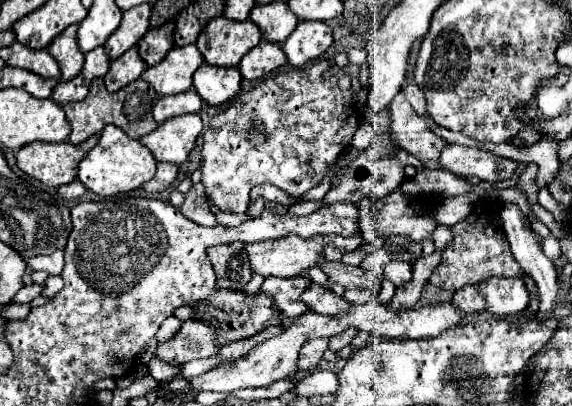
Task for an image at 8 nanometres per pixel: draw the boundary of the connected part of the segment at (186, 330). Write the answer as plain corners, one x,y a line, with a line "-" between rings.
184,321
178,335
158,345
158,357
172,365
182,365
192,359
204,359
218,353
216,331
204,321

